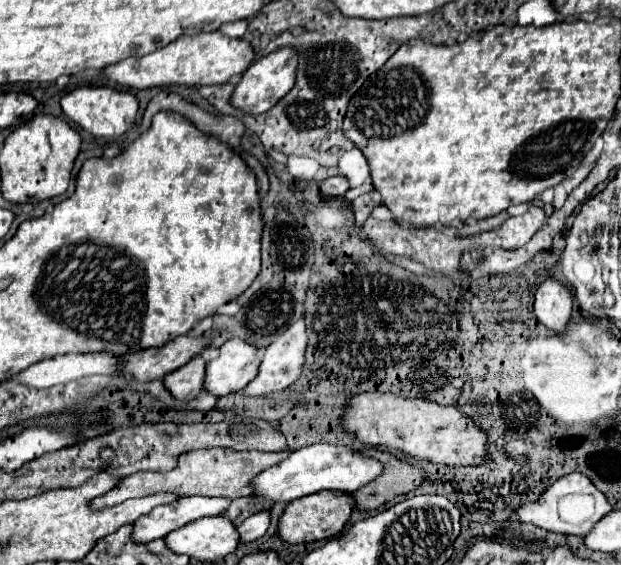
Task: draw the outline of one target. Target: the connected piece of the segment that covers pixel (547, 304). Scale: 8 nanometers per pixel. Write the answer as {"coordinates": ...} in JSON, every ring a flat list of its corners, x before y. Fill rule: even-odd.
{"coordinates":[[547,278,535,290,535,316,541,324,555,332,563,332,571,316,573,294,561,282]]}

